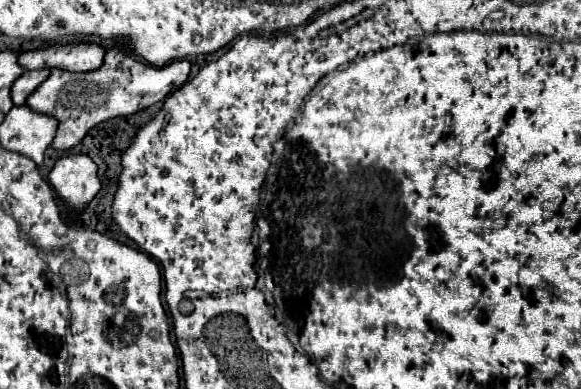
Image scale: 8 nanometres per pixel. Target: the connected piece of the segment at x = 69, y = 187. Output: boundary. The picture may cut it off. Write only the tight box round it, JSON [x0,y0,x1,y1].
[50,154,100,216]

